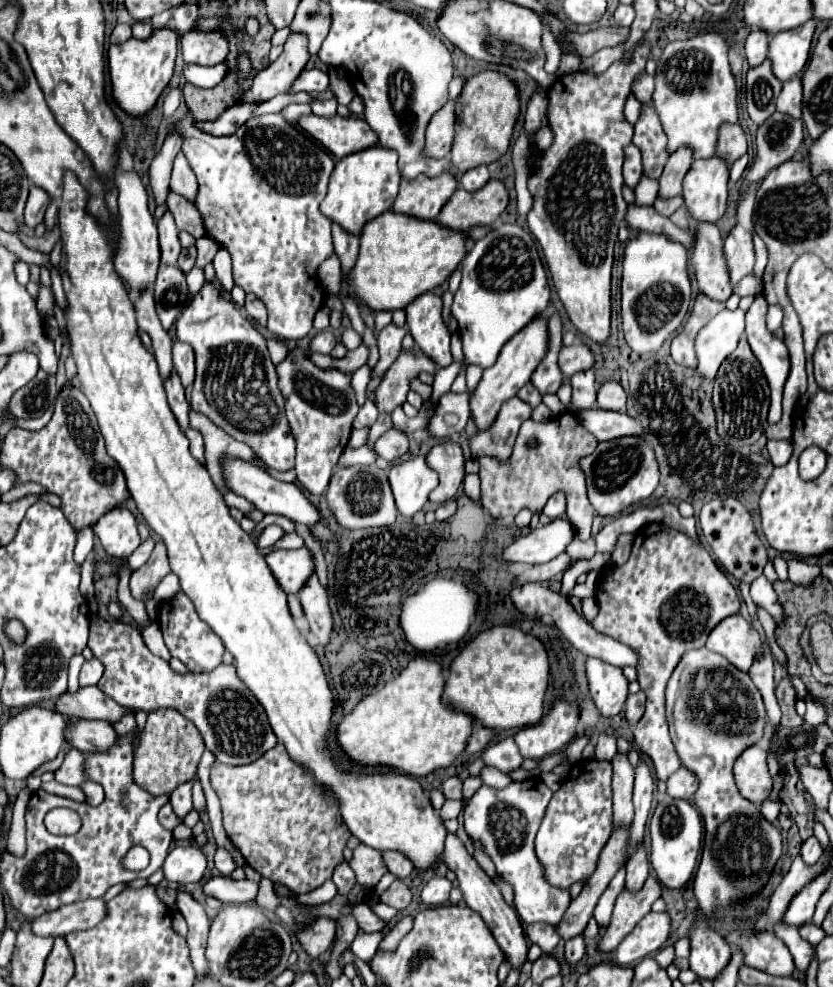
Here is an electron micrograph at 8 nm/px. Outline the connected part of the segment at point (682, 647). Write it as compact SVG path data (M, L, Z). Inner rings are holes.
M655 522L643 526L633 540L633 552L629 560L623 566L607 566L603 574L603 584L597 586L597 606L599 614L591 622L595 630L601 634L607 634L625 646L633 648L639 656L637 660L637 682L641 684L641 690L647 694L647 710L643 718L635 724L633 736L639 750L653 762L655 774L659 780L667 780L675 770L681 768L679 756L675 754L675 746L671 742L667 720L665 720L665 686L671 678L677 662L681 656L691 648L705 646L705 640L709 632L727 616L739 612L739 598L735 588L731 586L729 578L721 572L721 568L715 564L715 560L709 556L709 552L701 546L691 542L685 534Z

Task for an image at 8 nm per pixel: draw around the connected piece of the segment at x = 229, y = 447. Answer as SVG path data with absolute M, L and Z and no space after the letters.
M189 410L189 426L195 428L195 430L199 430L203 434L203 440L205 440L205 460L207 460L205 466L207 466L207 470L209 470L215 486L219 488L219 492L223 492L223 494L227 492L225 484L223 484L223 478L221 478L221 470L219 470L219 458L221 458L221 454L233 454L233 456L249 460L251 464L255 464L261 470L265 470L265 464L261 460L253 458L251 448L247 444L237 442L227 432L219 430L217 426L213 426L213 422L207 420L207 416Z

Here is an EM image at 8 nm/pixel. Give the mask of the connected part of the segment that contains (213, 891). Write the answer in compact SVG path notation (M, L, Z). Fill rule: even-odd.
M215 876L209 878L203 884L203 894L217 898L219 902L225 904L241 904L241 902L249 902L257 896L259 886L253 880L233 880L227 876Z

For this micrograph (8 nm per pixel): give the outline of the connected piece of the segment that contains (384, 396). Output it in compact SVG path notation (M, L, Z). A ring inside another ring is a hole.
M401 350L399 358L387 370L383 382L377 388L377 410L379 412L393 412L395 406L405 404L407 392L411 390L411 380L419 376L421 370L429 370L435 374L435 362L425 358L421 350L405 352Z

